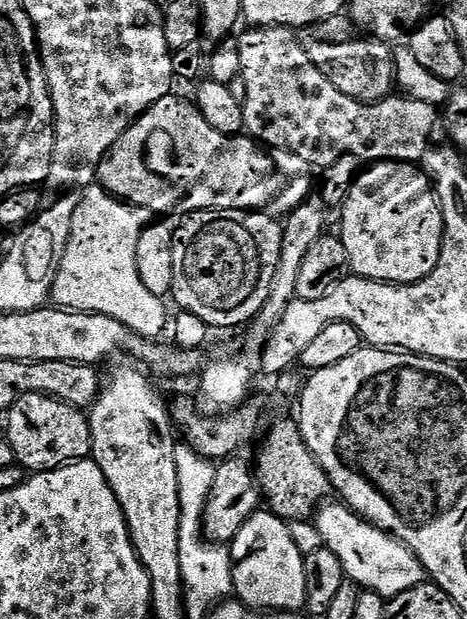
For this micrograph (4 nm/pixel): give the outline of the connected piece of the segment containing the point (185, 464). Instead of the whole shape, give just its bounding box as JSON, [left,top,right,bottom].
[176,443,234,599]

